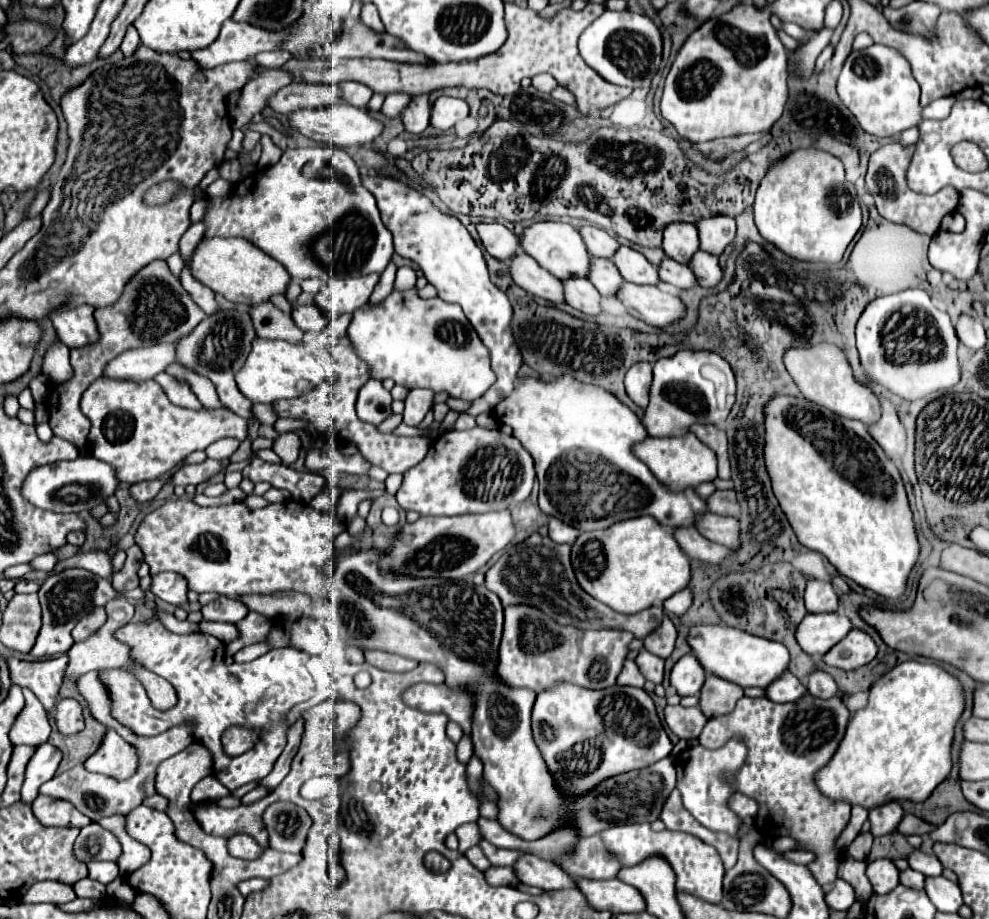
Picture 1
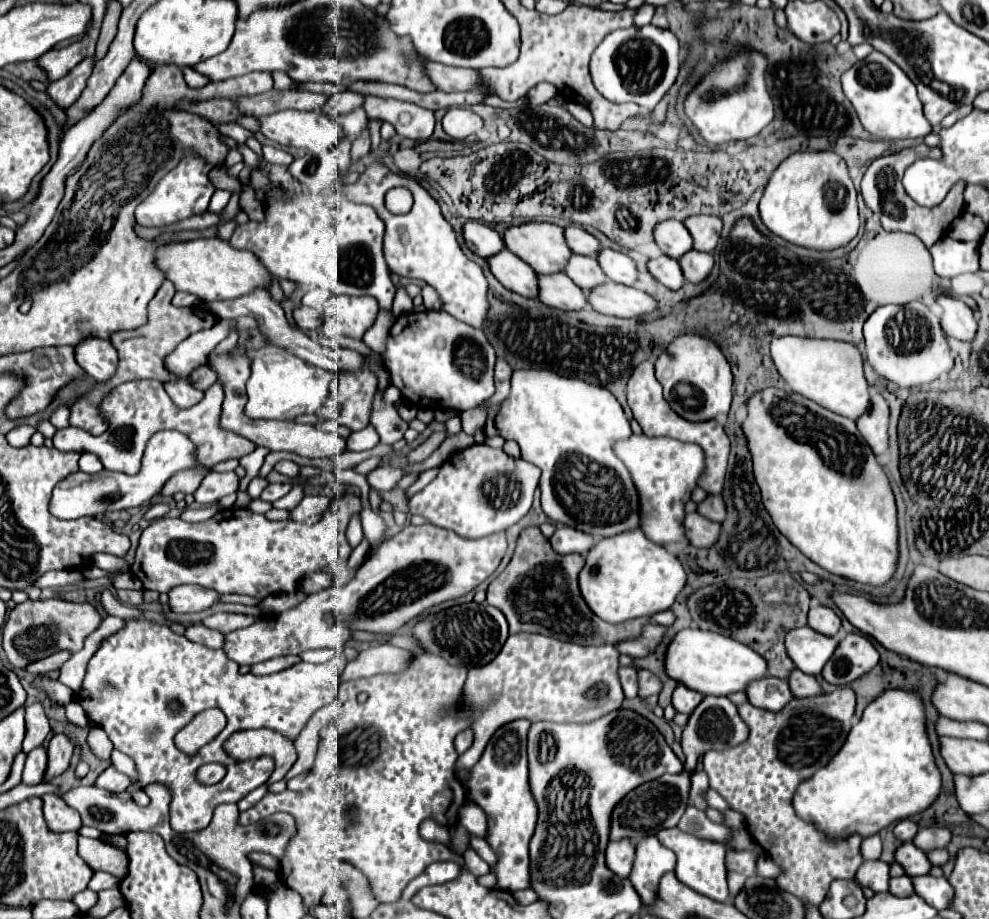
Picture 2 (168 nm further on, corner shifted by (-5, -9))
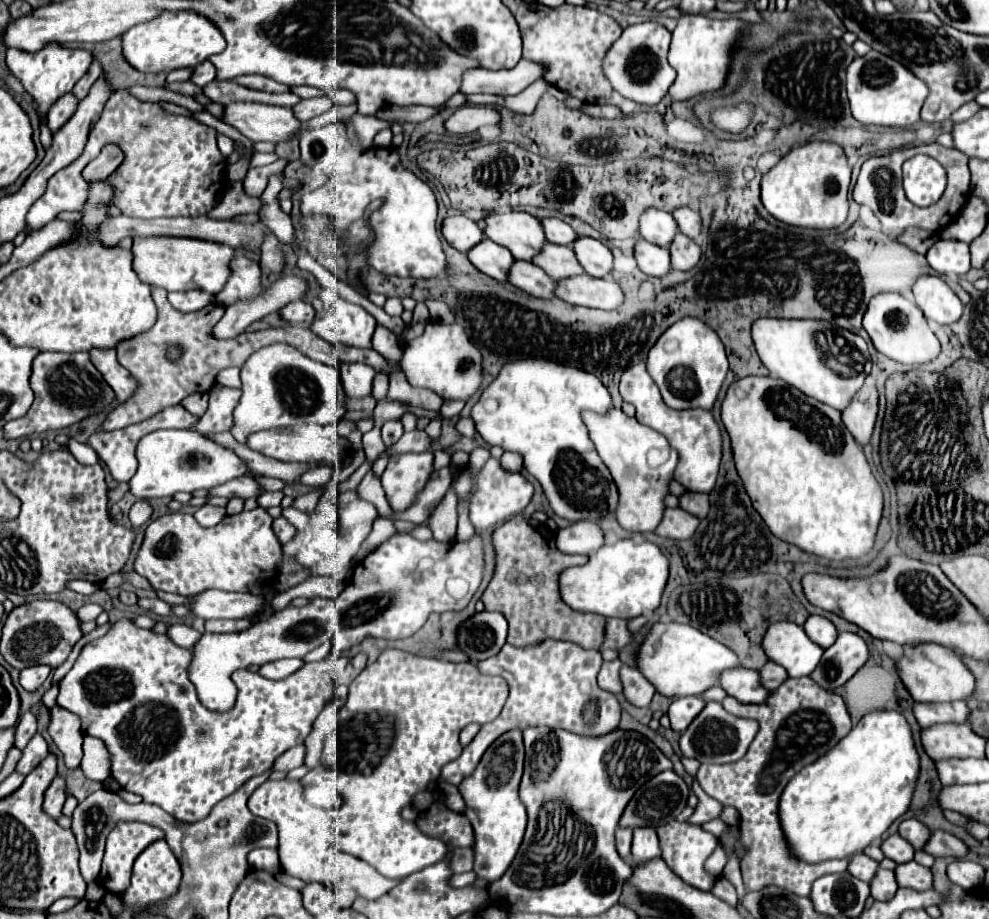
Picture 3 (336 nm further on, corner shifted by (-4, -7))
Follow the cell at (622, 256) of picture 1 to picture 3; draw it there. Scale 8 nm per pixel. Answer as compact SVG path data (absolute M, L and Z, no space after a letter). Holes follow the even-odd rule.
M581 236L579 242L573 242L573 250L587 274L607 278L613 272L613 254L601 240Z

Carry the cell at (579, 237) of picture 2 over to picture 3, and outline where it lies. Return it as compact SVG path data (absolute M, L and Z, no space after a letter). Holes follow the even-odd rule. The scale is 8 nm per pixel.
M543 218L543 228L545 228L545 234L547 234L547 240L551 244L563 244L563 246L571 246L579 234L563 220L559 218Z

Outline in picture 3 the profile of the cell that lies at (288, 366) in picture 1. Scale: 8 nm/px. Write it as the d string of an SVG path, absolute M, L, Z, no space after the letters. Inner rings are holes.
M271 344L249 356L241 366L243 396L233 412L235 426L231 434L237 442L245 442L247 434L279 426L297 424L337 424L345 412L339 402L341 374L335 366L315 362L287 344Z

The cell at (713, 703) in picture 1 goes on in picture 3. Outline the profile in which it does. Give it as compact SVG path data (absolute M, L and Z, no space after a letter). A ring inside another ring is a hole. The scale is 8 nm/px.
M707 702L705 708L697 714L697 718L689 724L689 728L681 734L679 746L683 756L697 758L699 762L715 762L715 764L735 762L745 756L757 730L759 730L759 724L755 720L737 718L729 714L719 702Z

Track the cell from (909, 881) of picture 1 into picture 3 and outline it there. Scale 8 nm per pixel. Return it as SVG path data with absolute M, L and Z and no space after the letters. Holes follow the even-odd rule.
M879 870L879 874L871 882L871 896L875 900L891 900L893 894L897 892L899 884L895 880L895 874L891 870Z

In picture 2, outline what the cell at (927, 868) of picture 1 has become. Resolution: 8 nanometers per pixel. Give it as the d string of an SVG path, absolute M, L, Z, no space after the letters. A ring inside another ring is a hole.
M902 842L898 846L898 850L894 852L896 862L906 870L908 876L922 876L930 872L930 860L926 858L926 854L916 848L912 842Z

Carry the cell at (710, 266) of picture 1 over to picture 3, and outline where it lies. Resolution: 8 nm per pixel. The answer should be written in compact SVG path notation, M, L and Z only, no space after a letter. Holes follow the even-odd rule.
M679 234L675 242L671 244L671 264L675 270L691 270L697 266L701 258L701 248L687 236Z

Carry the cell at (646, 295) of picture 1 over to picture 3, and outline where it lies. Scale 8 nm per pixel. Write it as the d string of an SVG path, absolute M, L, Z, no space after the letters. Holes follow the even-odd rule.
M581 274L559 282L559 298L575 306L617 310L623 304L625 294L611 278L593 278L589 274Z

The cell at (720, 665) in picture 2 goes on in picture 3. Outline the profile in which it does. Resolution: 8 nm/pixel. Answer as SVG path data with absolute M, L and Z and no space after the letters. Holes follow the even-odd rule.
M677 622L655 624L639 650L639 670L647 676L649 682L653 682L657 692L669 698L699 696L711 686L719 684L719 678L725 670L737 666L739 666L739 656L731 648L695 630L693 626Z

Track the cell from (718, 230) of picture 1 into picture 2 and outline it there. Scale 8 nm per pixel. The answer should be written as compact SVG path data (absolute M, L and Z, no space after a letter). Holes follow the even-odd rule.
M690 216L684 220L684 226L692 234L694 240L694 250L700 252L712 252L718 244L720 230L722 230L722 220L716 216Z

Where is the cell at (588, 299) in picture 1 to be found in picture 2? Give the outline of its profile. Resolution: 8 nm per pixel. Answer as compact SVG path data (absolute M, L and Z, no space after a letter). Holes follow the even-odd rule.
M552 274L552 276L538 276L540 284L540 302L550 308L560 310L584 310L588 308L586 294L566 276L566 274Z

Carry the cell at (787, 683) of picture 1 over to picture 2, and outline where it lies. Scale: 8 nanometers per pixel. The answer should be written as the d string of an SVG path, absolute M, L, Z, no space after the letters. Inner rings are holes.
M766 676L764 680L756 680L754 684L748 684L746 698L756 708L776 712L776 710L782 710L794 696L792 696L786 680Z

